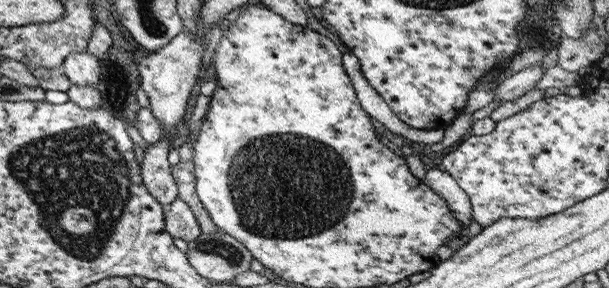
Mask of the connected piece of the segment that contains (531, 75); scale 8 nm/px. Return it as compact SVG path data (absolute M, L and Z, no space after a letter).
M536 63L536 65L530 65L527 69L506 77L494 91L493 101L502 101L503 104L505 101L513 101L524 95L527 91L534 89L545 71L545 69L540 69L539 63Z

